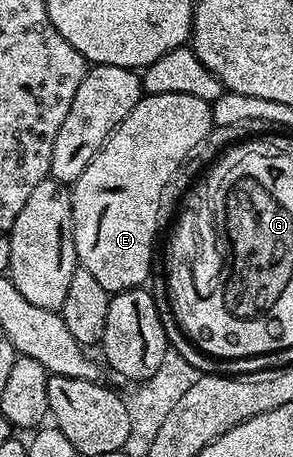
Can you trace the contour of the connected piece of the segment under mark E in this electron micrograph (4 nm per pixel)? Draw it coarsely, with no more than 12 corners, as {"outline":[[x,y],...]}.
{"outline":[[145,94],[71,183],[78,263],[154,269],[159,195],[213,107]]}

